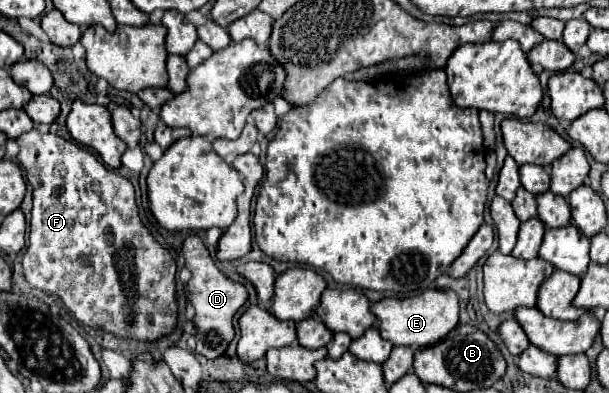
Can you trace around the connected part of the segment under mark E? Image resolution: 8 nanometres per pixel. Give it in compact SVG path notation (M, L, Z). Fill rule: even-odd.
M427 288L411 298L383 298L371 304L371 312L377 318L377 326L381 336L393 346L409 346L409 348L425 348L435 346L441 338L445 338L459 320L459 300L453 290L435 290Z

